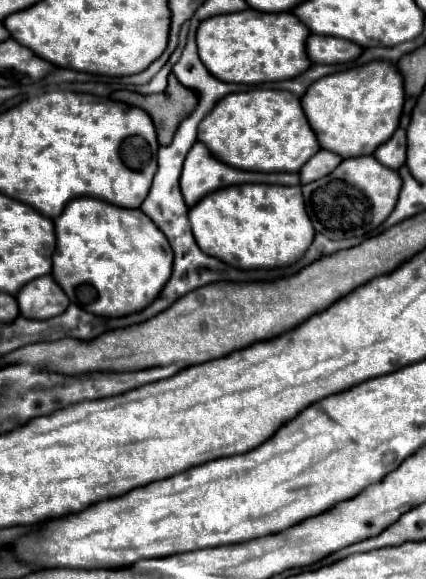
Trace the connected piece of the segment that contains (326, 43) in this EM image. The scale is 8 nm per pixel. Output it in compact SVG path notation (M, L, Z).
M310 35L310 41L306 41L306 47L310 53L310 61L324 63L324 65L338 65L338 61L352 63L362 55L360 45L354 45L352 41L338 41L338 37L314 37L314 35Z

